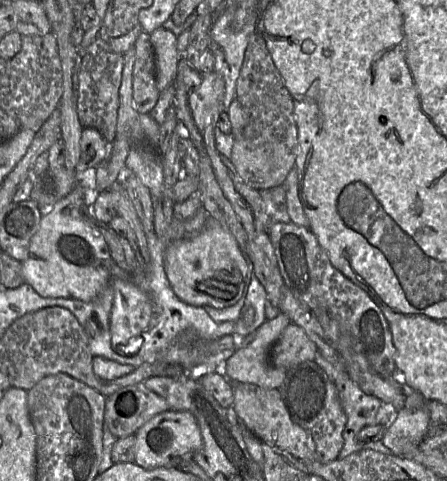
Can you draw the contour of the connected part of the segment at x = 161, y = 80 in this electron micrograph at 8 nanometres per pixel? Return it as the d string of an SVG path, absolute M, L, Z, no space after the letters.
M163 27L149 35L156 58L156 86L161 92L174 84L176 79L178 62L181 57L177 49L178 36Z

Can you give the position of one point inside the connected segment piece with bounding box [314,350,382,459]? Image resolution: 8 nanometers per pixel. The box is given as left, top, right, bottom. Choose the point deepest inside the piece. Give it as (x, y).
(361, 409)

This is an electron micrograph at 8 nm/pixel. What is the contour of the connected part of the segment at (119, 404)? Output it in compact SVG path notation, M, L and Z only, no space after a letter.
M144 382L105 397L104 426L118 439L136 434L152 417L169 410L167 401L149 390Z

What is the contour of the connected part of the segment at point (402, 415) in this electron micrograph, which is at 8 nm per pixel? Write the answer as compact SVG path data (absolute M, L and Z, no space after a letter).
M402 409L399 411L395 422L386 431L383 445L394 455L401 456L404 453L405 442L412 442L414 445L419 446L428 432L430 424L430 417L425 409Z

